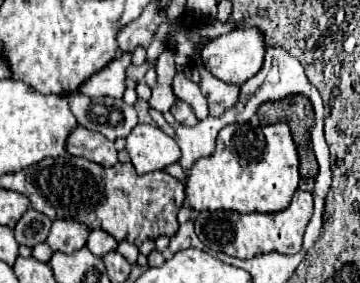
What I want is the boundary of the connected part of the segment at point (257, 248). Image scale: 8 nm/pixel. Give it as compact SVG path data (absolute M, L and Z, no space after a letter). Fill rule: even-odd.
M297 190L287 210L273 214L241 214L241 212L201 212L195 218L195 232L207 250L225 252L237 258L253 258L257 254L279 252L279 254L297 254L303 244L303 232L313 214L313 196L311 192Z

